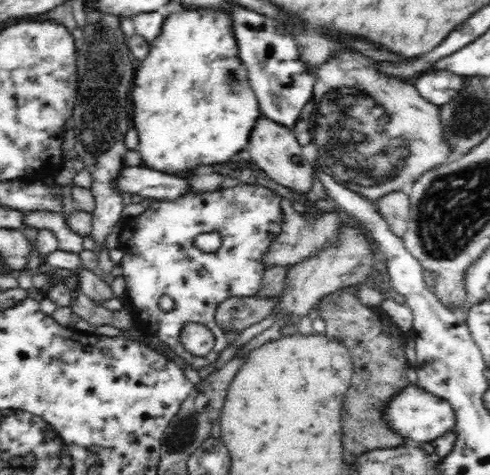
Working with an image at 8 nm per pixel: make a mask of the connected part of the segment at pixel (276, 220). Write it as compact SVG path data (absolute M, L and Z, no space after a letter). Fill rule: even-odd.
M238 184L232 188L220 189L220 192L200 192L186 194L174 201L152 201L145 212L139 216L124 219L120 225L119 246L123 252L120 262L128 294L135 330L144 336L156 336L160 342L180 356L187 365L204 374L204 370L210 363L214 363L220 352L238 340L238 331L226 332L218 325L215 319L217 306L230 297L251 297L258 294L262 287L262 280L266 271L264 261L269 246L273 244L274 234L278 234L282 228L283 211L280 206L280 196L272 189L262 186L250 186L250 184ZM203 232L218 232L221 238L221 246L215 252L204 252L193 243L198 234ZM168 295L174 299L175 305L170 311L166 311L159 305L159 298ZM188 322L206 325L214 337L216 344L210 354L206 356L194 356L183 348L180 342L181 328Z

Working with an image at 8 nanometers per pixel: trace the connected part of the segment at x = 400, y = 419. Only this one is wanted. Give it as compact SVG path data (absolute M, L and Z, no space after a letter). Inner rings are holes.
M408 383L406 390L402 390L397 397L393 398L386 415L389 416L390 425L394 426L394 430L413 444L430 443L454 429L457 422L453 406L446 399L426 392L417 383Z

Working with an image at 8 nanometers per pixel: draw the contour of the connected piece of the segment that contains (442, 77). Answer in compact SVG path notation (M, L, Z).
M431 70L420 74L413 80L413 85L424 99L439 107L448 104L460 90L464 90L468 83L466 77L450 71Z

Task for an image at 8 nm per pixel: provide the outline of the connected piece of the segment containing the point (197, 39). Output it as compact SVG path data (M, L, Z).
M175 7L166 11L166 18L162 25L162 30L158 34L158 38L154 38L149 43L148 56L142 60L142 64L138 64L140 68L136 70L136 78L134 78L134 88L132 88L132 104L134 106L134 128L138 132L140 144L138 144L138 153L142 157L142 166L158 172L166 172L166 174L178 174L184 170L196 170L198 166L208 166L208 164L222 164L228 162L234 154L238 154L240 150L246 148L248 138L252 128L256 126L258 118L260 118L261 110L256 95L252 92L252 88L248 86L248 82L240 82L242 78L246 78L246 72L242 68L243 62L240 60L238 47L235 42L235 36L232 32L231 21L227 18L226 12L216 12L215 9L205 9L204 12L198 10Z

